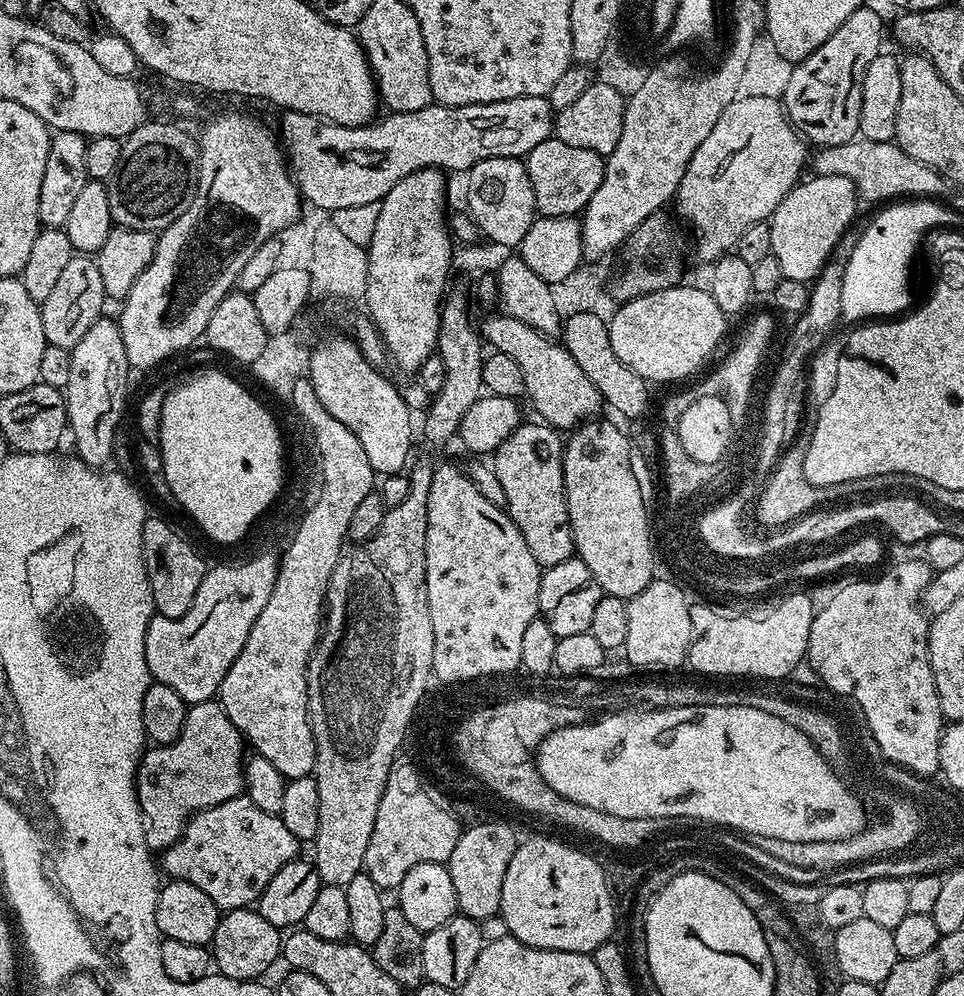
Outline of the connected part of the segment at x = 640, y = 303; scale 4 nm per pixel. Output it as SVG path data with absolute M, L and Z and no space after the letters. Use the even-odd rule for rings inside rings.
M681 282L672 288L642 294L621 303L608 321L610 346L614 346L614 354L618 354L618 358L622 358L622 362L626 362L626 366L630 366L630 370L637 372L643 380L668 384L671 380L684 380L694 375L707 362L708 355L711 357L725 339L724 323L725 314L718 310L718 302L714 302L707 287L691 288L687 282Z

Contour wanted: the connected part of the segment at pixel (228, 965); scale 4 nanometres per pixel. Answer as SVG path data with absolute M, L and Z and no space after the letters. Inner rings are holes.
M251 907L234 908L221 915L218 930L214 930L210 951L215 971L219 975L228 976L232 980L260 980L263 972L275 960L281 959L282 932L266 922L259 910Z

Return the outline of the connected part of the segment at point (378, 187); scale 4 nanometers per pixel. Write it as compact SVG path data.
M547 96L506 98L502 102L471 104L470 106L446 106L445 104L433 102L425 106L422 110L388 112L387 115L385 115L385 120L376 118L362 126L342 126L341 124L324 120L320 116L311 116L310 114L302 114L301 112L284 112L281 117L280 128L278 127L278 136L282 141L282 147L287 159L290 161L292 175L296 177L296 185L300 187L300 195L311 207L324 208L329 214L344 212L347 208L364 208L367 204L372 204L371 206L379 205L384 196L390 194L390 190L394 190L394 186L398 186L398 182L402 182L402 178L406 178L406 174L414 174L419 168L439 168L441 170L447 170L449 173L452 171L464 174L467 173L468 169L473 168L475 164L482 162L486 158L527 157L528 152L534 150L534 146L538 146L538 142L549 139L554 132L554 113Z

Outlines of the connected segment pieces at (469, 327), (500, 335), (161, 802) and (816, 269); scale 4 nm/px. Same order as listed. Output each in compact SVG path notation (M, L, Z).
M453 287L444 297L440 306L440 325L436 339L435 355L442 358L446 370L446 379L442 381L442 390L431 397L431 404L423 413L424 436L432 444L444 444L460 431L460 419L484 392L482 366L486 355L486 344L481 333L472 325L472 316L468 313L468 296L462 289Z
M507 314L499 315L485 318L484 328L482 324L483 339L495 351L518 362L522 370L524 396L540 415L537 417L549 428L557 430L572 430L585 418L599 417L602 401L598 390L594 390L594 382L586 378L586 373L578 367L578 362L574 362L570 350L566 350L559 339L544 336L538 330L526 326L526 322L518 322L518 318Z
M210 699L189 707L182 734L174 742L149 747L141 755L136 765L136 801L146 821L144 837L149 849L169 848L195 812L245 791L244 748L245 737L232 725L224 707Z
M813 175L811 179L797 184L790 194L786 194L786 198L782 198L770 221L772 256L778 258L785 280L815 280L828 263L828 255L834 250L838 238L842 238L844 231L852 227L853 220L858 216L854 182L837 176Z

